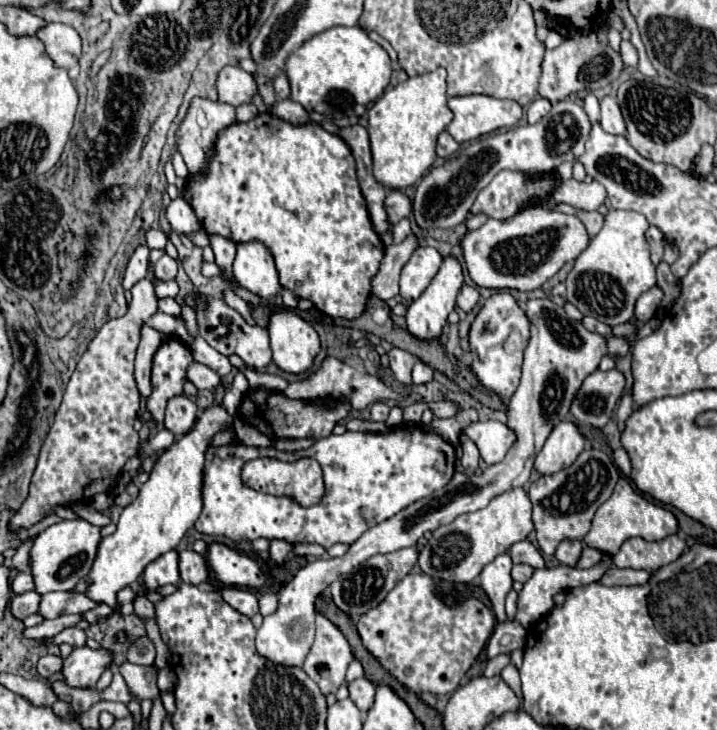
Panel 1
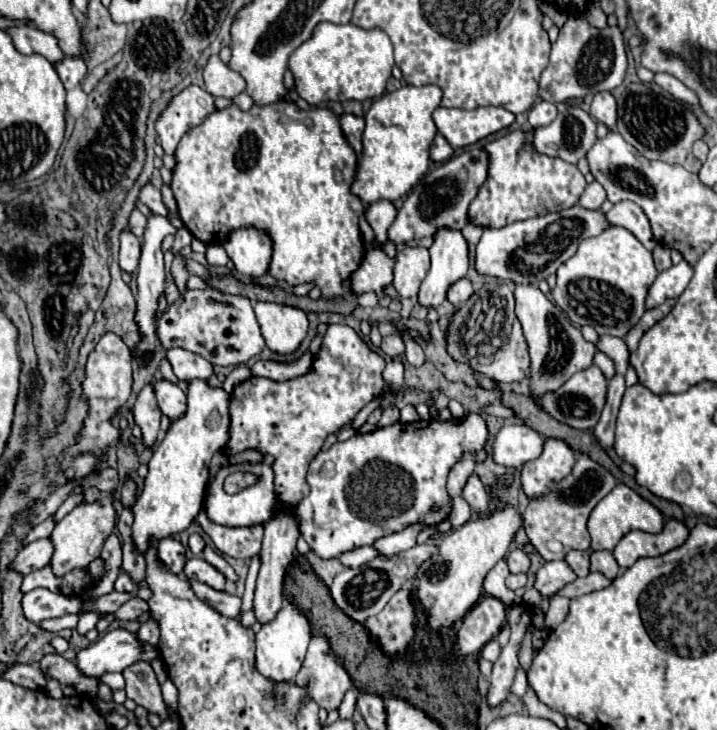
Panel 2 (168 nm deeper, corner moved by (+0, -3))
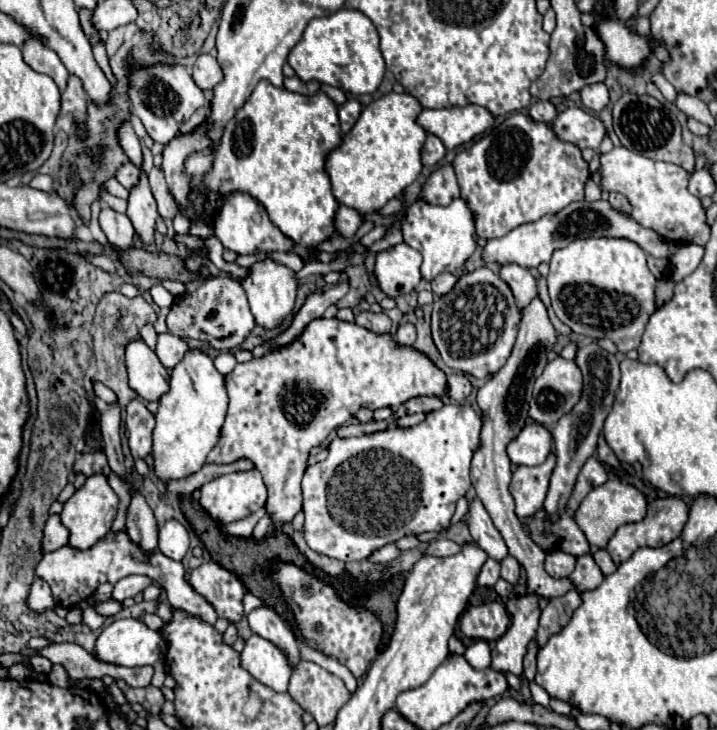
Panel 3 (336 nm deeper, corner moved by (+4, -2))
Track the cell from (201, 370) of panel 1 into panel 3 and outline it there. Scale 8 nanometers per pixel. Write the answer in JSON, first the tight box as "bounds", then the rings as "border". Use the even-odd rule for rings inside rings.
{"bounds":[156,333,188,369],"border":[[[160,333],[158,335],[156,355],[166,369],[172,369],[184,357],[184,351],[188,351],[188,345],[180,337],[176,337],[172,333]]]}

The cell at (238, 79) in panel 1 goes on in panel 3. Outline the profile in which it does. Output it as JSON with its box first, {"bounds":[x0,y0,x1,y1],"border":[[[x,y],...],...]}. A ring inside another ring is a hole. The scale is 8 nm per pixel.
{"bounds":[192,53,222,89],"border":[[[208,53],[198,55],[198,59],[192,67],[192,79],[200,89],[212,89],[222,79],[222,71],[220,71],[218,61]]]}

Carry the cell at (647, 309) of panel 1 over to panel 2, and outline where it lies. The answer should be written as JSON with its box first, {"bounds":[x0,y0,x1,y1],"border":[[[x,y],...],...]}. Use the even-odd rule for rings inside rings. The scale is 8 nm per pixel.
{"bounds":[646,262,692,310],"border":[[[680,262],[664,272],[658,274],[658,278],[654,280],[654,284],[648,290],[646,296],[646,310],[656,308],[658,304],[662,304],[670,294],[676,294],[676,298],[684,292],[684,288],[688,286],[692,278],[692,266],[688,262]]]}

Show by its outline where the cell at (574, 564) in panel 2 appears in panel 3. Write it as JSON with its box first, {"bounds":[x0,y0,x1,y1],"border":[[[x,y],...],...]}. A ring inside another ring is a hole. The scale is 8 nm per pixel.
{"bounds":[568,555,604,593],"border":[[[582,555],[582,557],[578,557],[576,569],[568,575],[568,579],[574,583],[574,587],[580,593],[584,593],[584,591],[596,589],[604,581],[604,575],[602,575],[600,567],[594,563],[592,555]]]}

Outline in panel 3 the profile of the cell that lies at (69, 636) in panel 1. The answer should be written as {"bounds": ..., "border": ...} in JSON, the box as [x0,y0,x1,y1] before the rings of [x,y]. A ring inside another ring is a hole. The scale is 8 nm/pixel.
{"bounds":[94,599,122,617],"border":[[[110,599],[110,601],[104,601],[104,603],[96,603],[96,605],[94,605],[94,609],[96,609],[100,615],[110,617],[110,615],[116,615],[116,613],[120,613],[120,611],[122,611],[122,603],[120,603],[120,601]]]}

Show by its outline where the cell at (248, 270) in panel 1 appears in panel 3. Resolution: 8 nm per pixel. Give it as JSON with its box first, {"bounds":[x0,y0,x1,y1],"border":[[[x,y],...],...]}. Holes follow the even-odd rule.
{"bounds":[216,191,294,255],"border":[[[232,191],[226,195],[218,215],[216,215],[216,237],[222,245],[238,255],[252,255],[252,253],[272,253],[272,251],[292,251],[294,241],[286,237],[268,217],[266,209],[248,193]]]}

